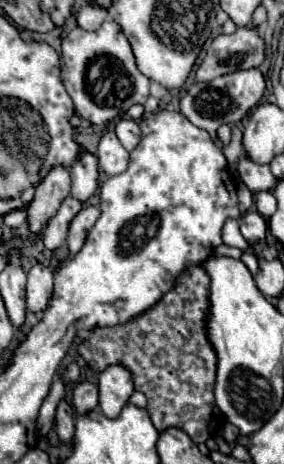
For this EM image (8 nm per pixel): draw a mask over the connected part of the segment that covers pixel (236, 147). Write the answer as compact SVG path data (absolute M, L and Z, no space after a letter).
M232 127L232 141L224 149L224 155L226 155L228 163L234 163L240 157L242 151L244 151L242 149L242 131L238 127Z

